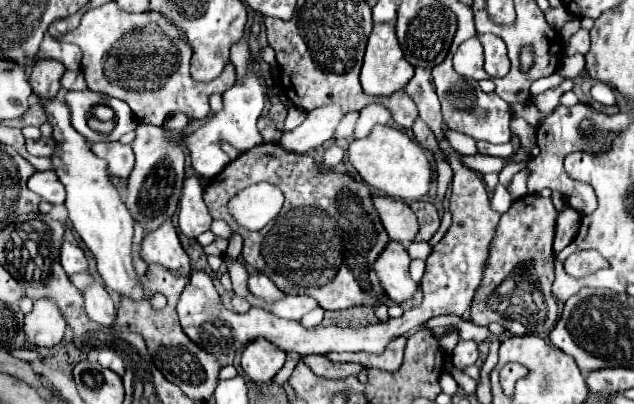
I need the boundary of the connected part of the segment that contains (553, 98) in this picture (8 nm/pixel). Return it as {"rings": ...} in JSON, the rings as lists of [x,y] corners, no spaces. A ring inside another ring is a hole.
{"rings":[[[566,78],[560,86],[556,86],[556,88],[550,88],[550,90],[546,90],[546,92],[542,92],[540,96],[536,96],[536,100],[534,100],[534,104],[542,110],[542,112],[552,112],[556,106],[558,106],[558,102],[560,102],[560,96],[564,94],[564,92],[568,92],[568,90],[572,90],[574,88],[574,80],[570,80],[570,78]]]}

